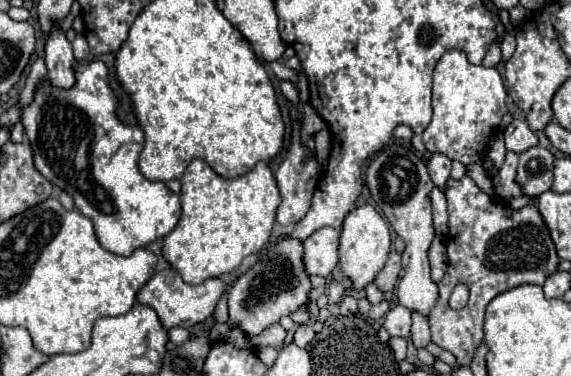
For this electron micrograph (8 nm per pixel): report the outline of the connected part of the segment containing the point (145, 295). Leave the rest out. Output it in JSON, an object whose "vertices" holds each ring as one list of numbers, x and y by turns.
{"vertices":[[163,269,163,271,155,273,139,289,137,301,141,305,149,305,151,309,155,309,155,313,159,315,159,321,161,321,161,325,165,329,171,329,171,327,185,327,185,329,189,329,195,323,205,321,213,313,221,293,223,293,223,289,225,289,225,283,219,277,207,279,201,285,189,285,189,283,185,283,181,279,181,275,175,269]]}

